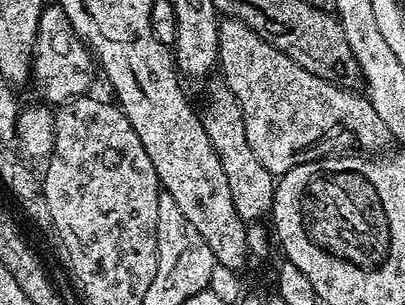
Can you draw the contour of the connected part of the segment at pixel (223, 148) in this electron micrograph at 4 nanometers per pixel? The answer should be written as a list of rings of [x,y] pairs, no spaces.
[[[220,77],[211,78],[206,85],[206,100],[200,106],[202,124],[220,157],[220,169],[224,169],[224,177],[228,177],[232,205],[236,205],[240,217],[247,221],[262,219],[265,215],[267,218],[274,210],[276,176],[264,169],[264,165],[260,165],[260,160],[256,158],[256,153],[252,153],[252,145],[248,145],[248,133],[244,133],[242,110],[232,89],[228,89]]]

